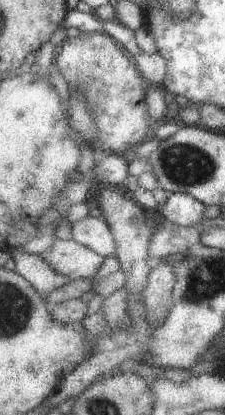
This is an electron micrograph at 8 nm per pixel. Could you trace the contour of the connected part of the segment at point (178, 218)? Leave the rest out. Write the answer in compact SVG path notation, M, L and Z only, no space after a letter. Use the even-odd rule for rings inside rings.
M189 193L170 194L166 203L160 208L167 221L173 222L175 227L191 227L206 219L207 205Z

